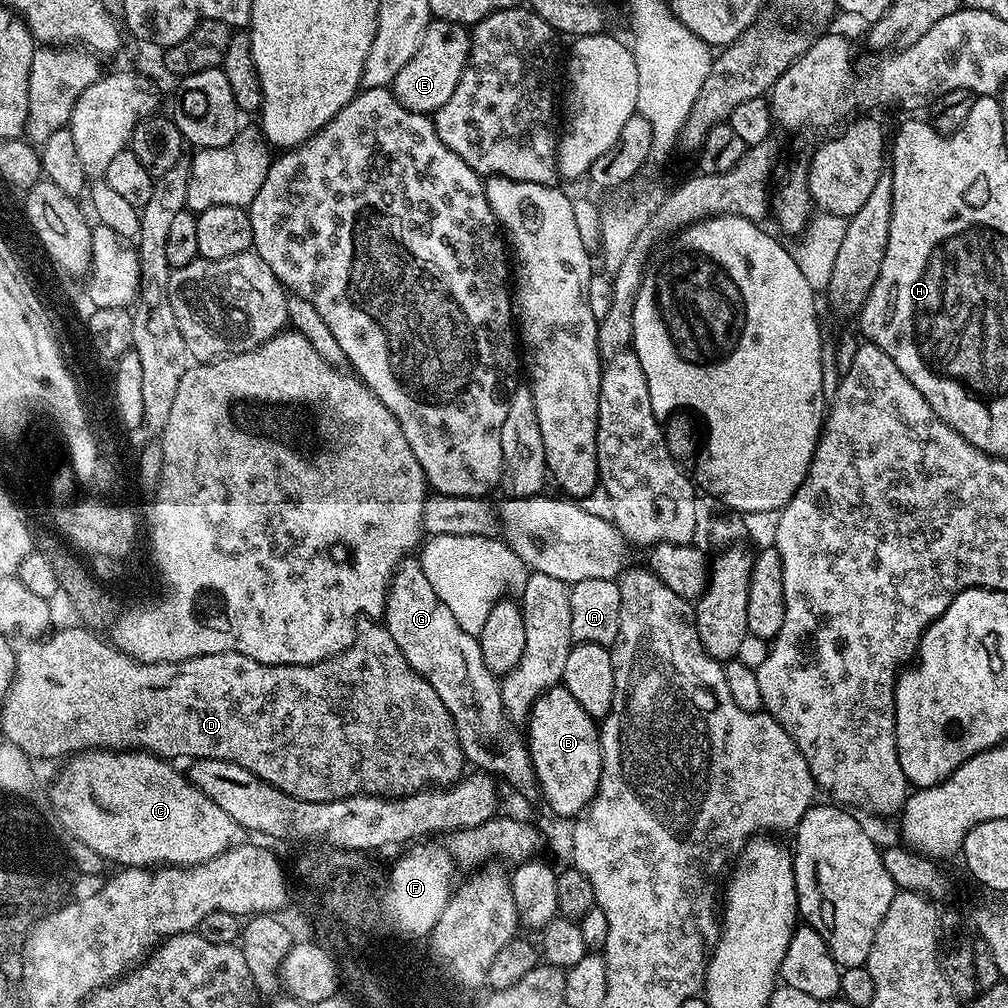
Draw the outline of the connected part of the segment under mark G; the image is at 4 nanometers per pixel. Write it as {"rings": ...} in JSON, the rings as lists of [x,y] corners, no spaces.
{"rings":[[[405,558],[396,567],[396,573],[392,575],[392,583],[388,585],[388,597],[384,603],[382,623],[394,638],[398,650],[402,650],[406,662],[410,662],[413,670],[422,678],[426,678],[426,682],[430,682],[430,686],[434,686],[434,694],[438,694],[438,698],[442,698],[456,727],[465,761],[469,765],[477,764],[480,767],[477,769],[483,770],[501,781],[504,779],[508,784],[513,784],[518,791],[524,792],[526,799],[532,800],[535,796],[537,799],[541,795],[541,790],[536,781],[536,771],[532,765],[532,759],[528,756],[528,745],[521,729],[520,732],[516,729],[519,727],[513,723],[504,707],[497,673],[492,672],[486,666],[486,660],[482,658],[482,646],[479,639],[466,634],[466,630],[462,630],[462,626],[458,626],[454,614],[450,614],[446,602],[442,602],[442,598],[438,598],[438,594],[434,594],[434,586],[430,586],[430,581],[426,579],[419,559]]]}

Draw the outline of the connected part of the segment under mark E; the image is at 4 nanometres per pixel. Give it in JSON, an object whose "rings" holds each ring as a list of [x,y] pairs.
{"rings":[[[433,19],[424,31],[414,58],[410,58],[392,80],[390,91],[396,95],[396,101],[406,106],[406,110],[425,114],[434,114],[446,106],[450,94],[454,94],[454,86],[458,86],[462,78],[462,70],[468,65],[471,45],[472,37],[465,25]]]}

